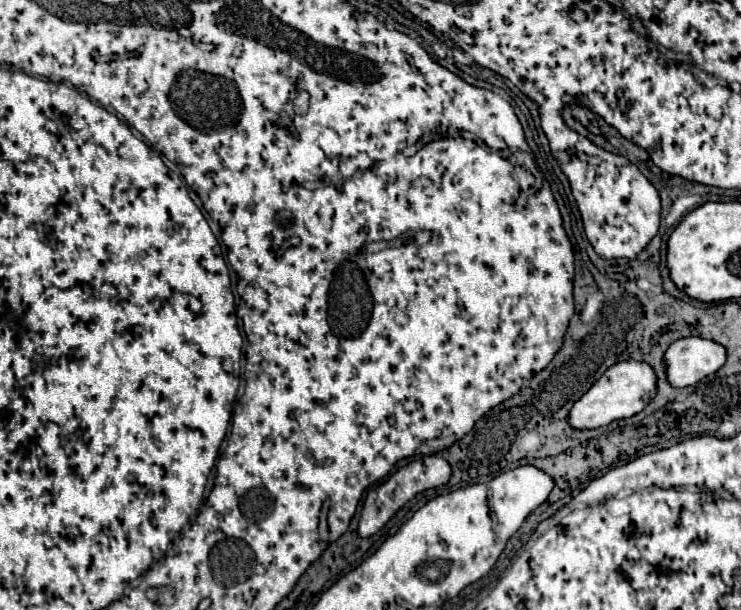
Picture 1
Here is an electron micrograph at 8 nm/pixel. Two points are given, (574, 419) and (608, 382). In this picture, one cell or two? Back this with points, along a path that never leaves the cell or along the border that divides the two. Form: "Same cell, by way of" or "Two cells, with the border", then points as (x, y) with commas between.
Same cell, by way of (589, 400)

